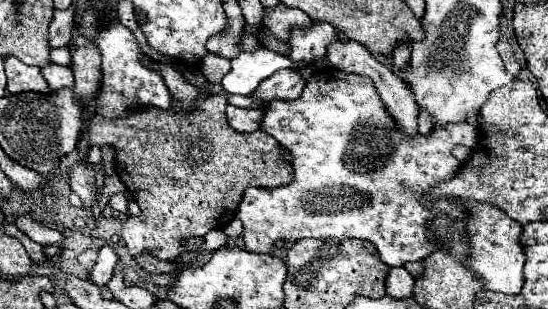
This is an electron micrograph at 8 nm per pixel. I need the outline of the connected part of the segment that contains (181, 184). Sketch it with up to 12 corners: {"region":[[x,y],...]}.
{"region":[[198,110],[90,120],[142,208],[122,240],[150,274],[224,228],[248,186],[294,178],[264,130]]}

